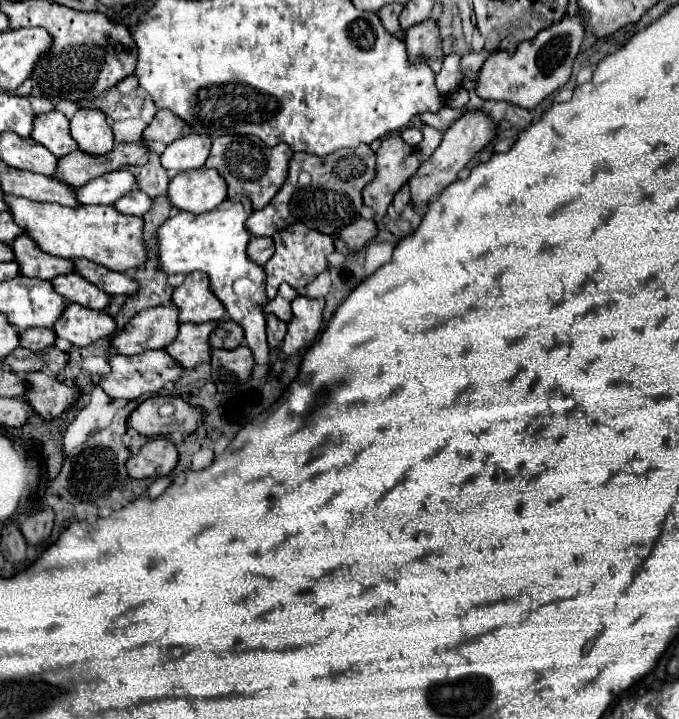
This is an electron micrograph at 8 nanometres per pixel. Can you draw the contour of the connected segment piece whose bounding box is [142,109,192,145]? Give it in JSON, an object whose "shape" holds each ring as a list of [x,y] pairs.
{"shape":[[[160,109],[156,113],[156,117],[152,119],[152,123],[144,129],[144,141],[162,141],[162,143],[172,143],[184,135],[188,135],[192,131],[192,127],[184,121],[178,119],[178,115],[174,115],[168,109]]]}

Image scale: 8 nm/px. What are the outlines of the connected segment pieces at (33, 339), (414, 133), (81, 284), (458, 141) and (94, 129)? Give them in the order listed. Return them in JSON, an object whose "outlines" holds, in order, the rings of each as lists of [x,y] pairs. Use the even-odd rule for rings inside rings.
{"outlines":[[[[32,329],[32,331],[20,333],[20,339],[22,339],[22,341],[20,341],[22,347],[26,347],[26,349],[30,349],[30,351],[42,351],[42,349],[54,345],[56,333],[54,333],[52,329],[44,329],[44,331]]],[[[408,127],[408,129],[404,129],[402,131],[402,135],[400,135],[408,145],[412,145],[412,147],[416,147],[420,141],[422,141],[422,131],[420,129],[416,129],[416,127]]],[[[78,273],[60,275],[60,277],[52,279],[52,285],[70,303],[78,303],[78,305],[84,305],[88,309],[98,309],[98,311],[108,309],[108,305],[110,305],[110,295],[104,293],[102,289],[98,289],[96,285],[92,285],[90,281],[82,279],[82,275],[78,275]]],[[[468,111],[464,113],[442,137],[440,147],[428,157],[428,161],[424,161],[420,165],[420,169],[416,171],[416,175],[408,181],[410,187],[410,197],[412,197],[412,205],[414,209],[424,209],[430,201],[432,195],[438,195],[446,185],[450,185],[452,181],[458,179],[458,173],[466,167],[466,163],[482,149],[488,145],[488,141],[492,141],[492,137],[496,135],[494,125],[490,121],[488,115],[484,115],[482,111]]],[[[78,109],[70,119],[72,137],[78,141],[80,151],[90,155],[108,153],[114,145],[114,133],[108,125],[104,111],[100,109]]]]}

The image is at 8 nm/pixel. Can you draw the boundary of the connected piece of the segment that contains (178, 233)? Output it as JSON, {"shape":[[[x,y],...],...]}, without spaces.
{"shape":[[[246,195],[230,197],[222,201],[216,209],[200,215],[180,211],[158,229],[158,245],[160,245],[158,257],[160,267],[170,275],[204,271],[210,277],[212,293],[220,297],[220,301],[228,311],[228,317],[244,327],[246,343],[252,349],[256,363],[270,367],[270,349],[266,341],[266,313],[264,313],[264,303],[268,303],[266,273],[246,253],[248,241],[252,237],[246,229],[246,219],[250,217],[250,213],[252,203]]]}

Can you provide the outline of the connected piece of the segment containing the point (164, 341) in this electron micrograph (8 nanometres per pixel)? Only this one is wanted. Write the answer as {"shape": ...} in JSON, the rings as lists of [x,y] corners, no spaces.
{"shape":[[[176,305],[152,307],[140,311],[122,333],[112,339],[112,345],[122,355],[136,355],[148,349],[164,349],[178,337],[178,315]]]}

